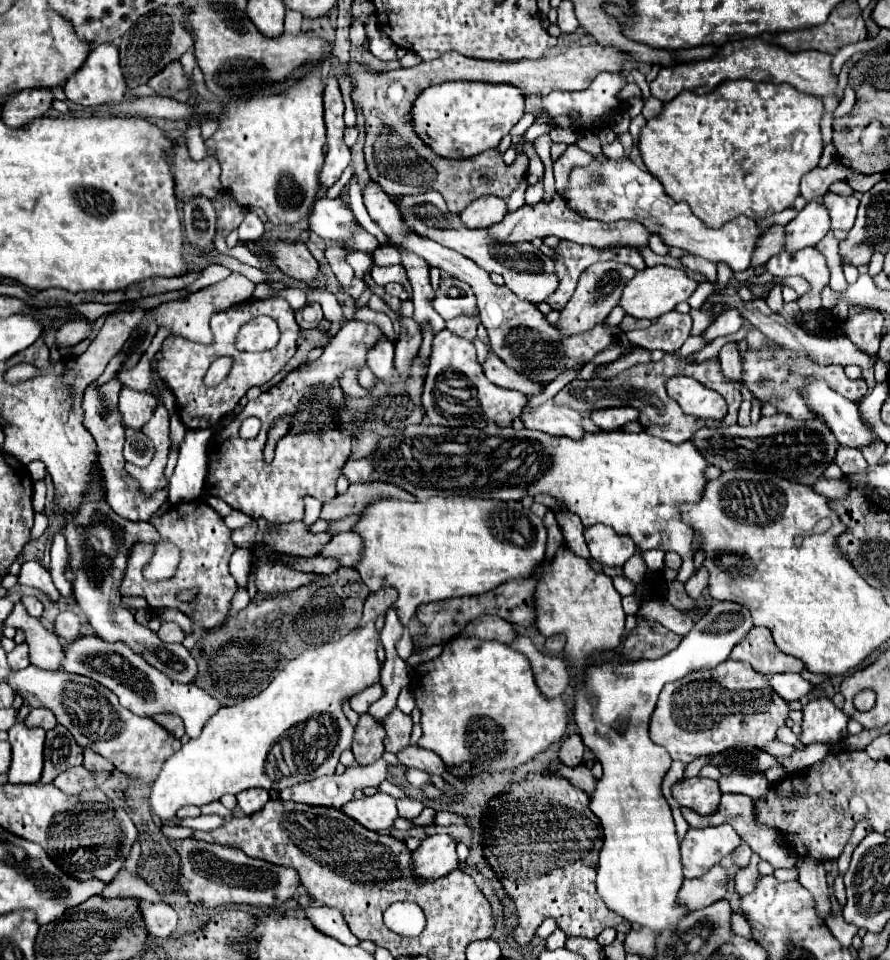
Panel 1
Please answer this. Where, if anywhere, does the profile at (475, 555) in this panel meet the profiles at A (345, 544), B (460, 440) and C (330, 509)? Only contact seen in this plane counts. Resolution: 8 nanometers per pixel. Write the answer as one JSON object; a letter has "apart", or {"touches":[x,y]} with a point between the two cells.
{"A":{"touches":[364,544]},"B":{"touches":[468,496]},"C":{"touches":[387,499]}}

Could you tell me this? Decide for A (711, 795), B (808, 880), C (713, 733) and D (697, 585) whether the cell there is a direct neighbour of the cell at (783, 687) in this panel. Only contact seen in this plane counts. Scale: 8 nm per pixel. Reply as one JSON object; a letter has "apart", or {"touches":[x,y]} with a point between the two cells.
{"A":"apart","B":"apart","C":{"touches":[775,691]},"D":"apart"}

